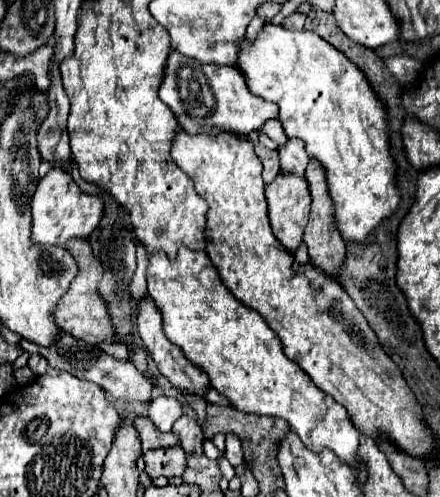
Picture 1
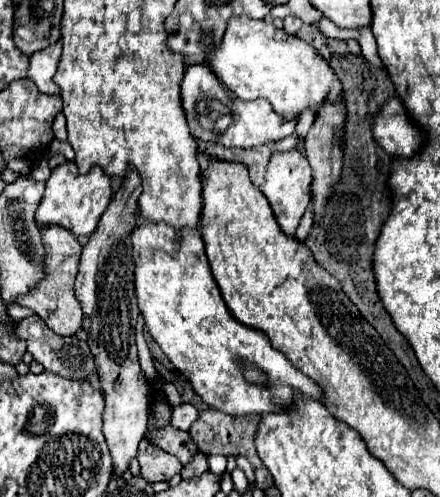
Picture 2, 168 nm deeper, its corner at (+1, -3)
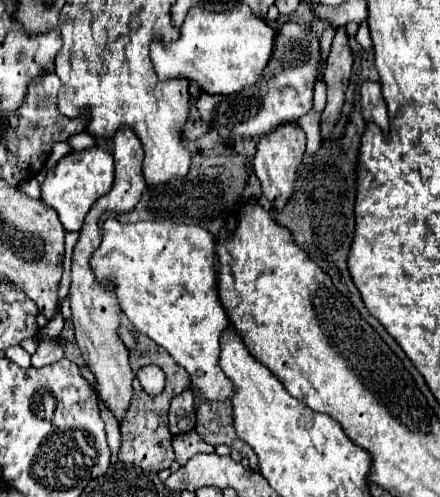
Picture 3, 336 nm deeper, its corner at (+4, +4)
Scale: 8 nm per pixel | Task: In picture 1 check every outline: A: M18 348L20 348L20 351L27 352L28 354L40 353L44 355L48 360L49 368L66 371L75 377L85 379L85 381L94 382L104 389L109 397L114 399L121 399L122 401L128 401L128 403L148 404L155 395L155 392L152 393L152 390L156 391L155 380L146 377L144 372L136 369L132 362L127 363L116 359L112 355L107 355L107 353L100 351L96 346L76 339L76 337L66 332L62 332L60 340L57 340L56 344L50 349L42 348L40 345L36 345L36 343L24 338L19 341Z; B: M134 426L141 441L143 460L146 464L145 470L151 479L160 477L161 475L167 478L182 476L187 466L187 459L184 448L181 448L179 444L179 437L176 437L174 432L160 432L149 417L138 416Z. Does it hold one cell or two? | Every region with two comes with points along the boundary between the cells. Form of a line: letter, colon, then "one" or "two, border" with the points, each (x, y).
A: one
B: two, border (178, 444), (152, 448), (143, 453)

